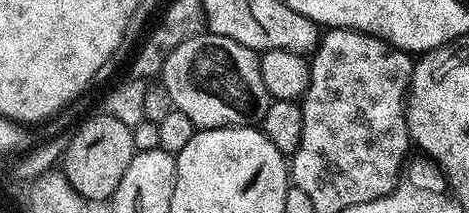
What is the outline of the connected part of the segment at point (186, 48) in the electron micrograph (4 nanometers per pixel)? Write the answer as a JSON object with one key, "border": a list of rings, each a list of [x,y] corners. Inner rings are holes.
{"border":[[[210,31],[175,46],[161,67],[159,80],[171,94],[174,109],[187,114],[197,130],[260,125],[271,99],[259,74],[258,53]]]}

